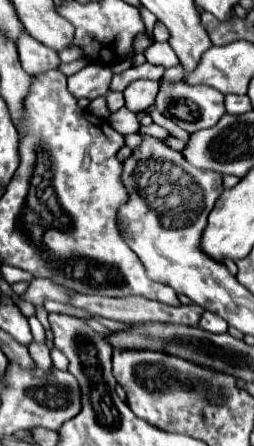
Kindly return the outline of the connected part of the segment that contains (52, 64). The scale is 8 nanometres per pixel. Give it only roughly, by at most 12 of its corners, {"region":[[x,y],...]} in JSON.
{"region":[[27,32],[17,42],[31,78],[61,64],[59,56]]}

